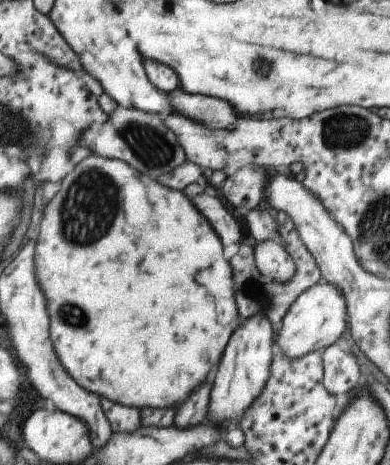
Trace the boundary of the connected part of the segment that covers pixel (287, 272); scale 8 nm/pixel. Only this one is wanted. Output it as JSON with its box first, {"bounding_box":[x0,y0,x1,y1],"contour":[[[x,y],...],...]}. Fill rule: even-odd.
{"bounding_box":[256,242,295,283],"contour":[[[258,242],[256,262],[263,277],[277,283],[288,282],[295,273],[294,260],[277,242]]]}

